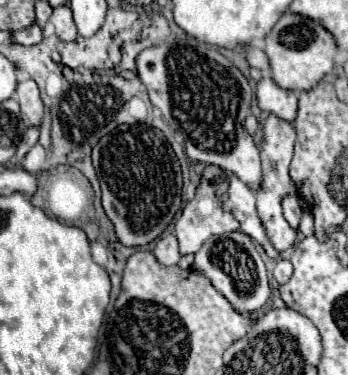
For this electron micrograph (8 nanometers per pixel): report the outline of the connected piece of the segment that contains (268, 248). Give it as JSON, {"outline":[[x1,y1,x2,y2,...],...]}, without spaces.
{"outline":[[228,172,224,174,230,178,230,196,224,202,224,208,228,208,234,214,234,218,240,222,240,230,248,234,252,240,256,240,270,258,280,258,280,252,268,242,264,224,260,222,254,192,244,182,234,178,232,174]]}

